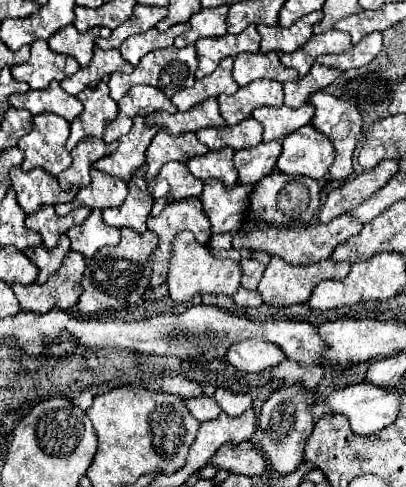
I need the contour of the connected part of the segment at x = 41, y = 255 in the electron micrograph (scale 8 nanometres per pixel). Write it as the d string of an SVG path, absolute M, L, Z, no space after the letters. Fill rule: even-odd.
M65 235L59 237L59 243L57 247L53 249L47 249L47 247L31 247L31 249L25 249L23 251L37 267L39 267L39 277L37 277L37 283L45 283L47 277L57 271L57 267L61 265L63 257L69 253L69 239Z

